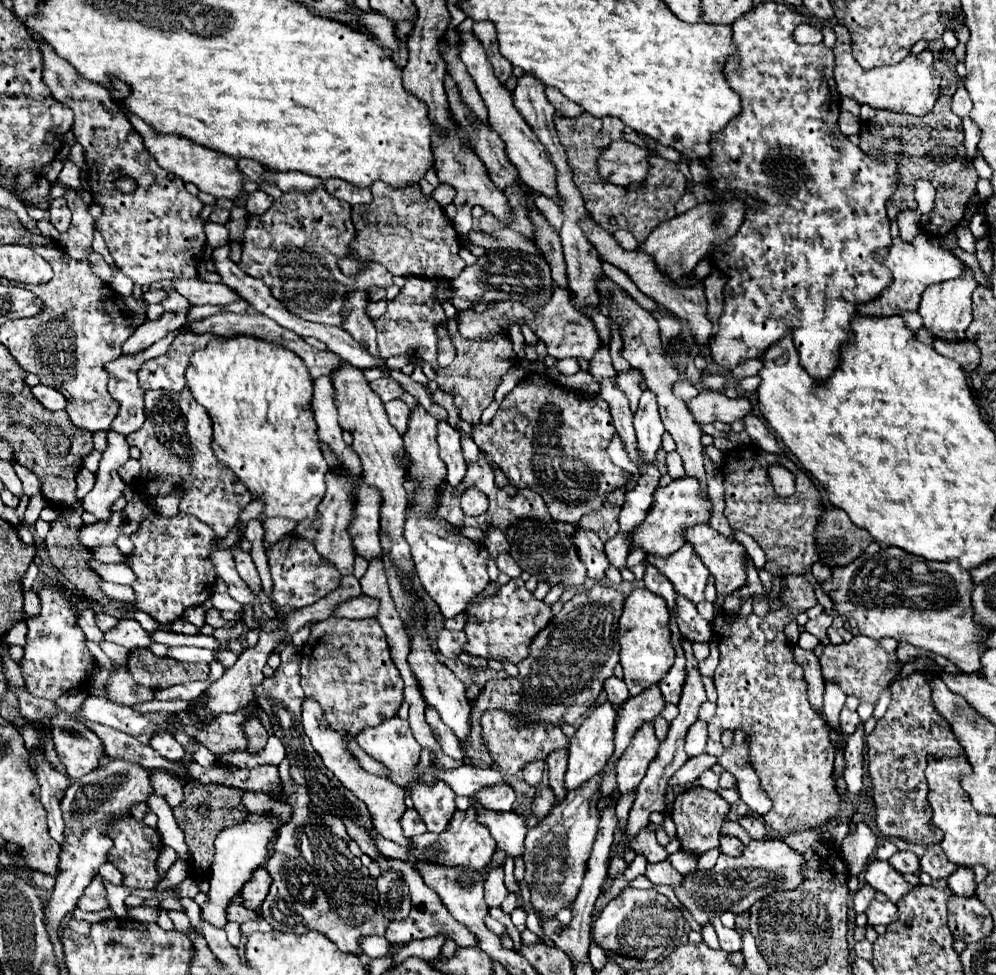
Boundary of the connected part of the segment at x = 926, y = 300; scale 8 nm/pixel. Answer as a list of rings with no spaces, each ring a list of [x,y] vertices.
[[[964,268],[964,276],[956,278],[956,280],[946,280],[940,284],[934,284],[930,288],[926,288],[918,314],[924,320],[924,328],[934,336],[934,338],[942,338],[948,342],[954,340],[964,340],[964,332],[972,322],[972,292],[976,290],[976,280],[972,276],[970,268]]]

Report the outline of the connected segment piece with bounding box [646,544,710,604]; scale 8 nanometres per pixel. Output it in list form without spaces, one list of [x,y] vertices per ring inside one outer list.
[[[684,544],[680,552],[674,552],[672,556],[648,556],[646,560],[674,584],[678,594],[686,596],[694,604],[704,600],[704,588],[710,572],[690,544]]]

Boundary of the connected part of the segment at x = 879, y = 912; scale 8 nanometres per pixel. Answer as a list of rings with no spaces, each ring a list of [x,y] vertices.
[[[874,900],[874,902],[868,906],[866,916],[868,916],[868,926],[878,926],[878,924],[888,926],[888,924],[896,922],[896,916],[898,916],[896,904]]]

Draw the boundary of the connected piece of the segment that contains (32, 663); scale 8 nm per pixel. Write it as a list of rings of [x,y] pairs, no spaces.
[[[46,580],[46,586],[40,590],[42,612],[34,618],[28,618],[28,634],[24,644],[22,658],[22,676],[30,694],[58,700],[70,688],[78,688],[88,682],[94,672],[94,656],[86,648],[86,638],[76,626],[76,612],[68,600],[64,600],[60,588]]]

